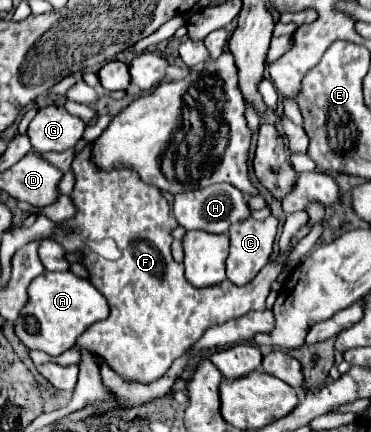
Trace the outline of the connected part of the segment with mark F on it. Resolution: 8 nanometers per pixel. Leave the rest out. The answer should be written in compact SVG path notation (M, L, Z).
M90 146L84 148L72 162L72 170L76 174L72 200L78 208L78 214L72 220L68 220L66 226L74 228L74 232L72 236L58 232L54 240L60 242L64 248L68 248L68 252L82 250L84 254L82 262L90 268L90 282L106 296L110 304L110 316L102 322L92 324L80 336L76 346L86 348L94 352L98 358L106 360L114 368L114 372L124 376L124 380L148 384L164 376L170 364L176 358L180 358L194 342L200 340L206 328L234 320L244 312L250 312L252 308L264 310L268 298L268 286L272 286L272 282L278 278L286 256L282 256L280 262L268 262L262 268L262 272L246 286L236 286L230 280L224 280L208 288L196 288L188 284L188 280L184 278L184 266L176 264L170 254L170 244L172 244L170 232L178 226L178 222L172 216L172 208L168 200L162 196L158 188L144 184L140 176L132 170L102 172L94 168L90 164L90 150L92 150Z

